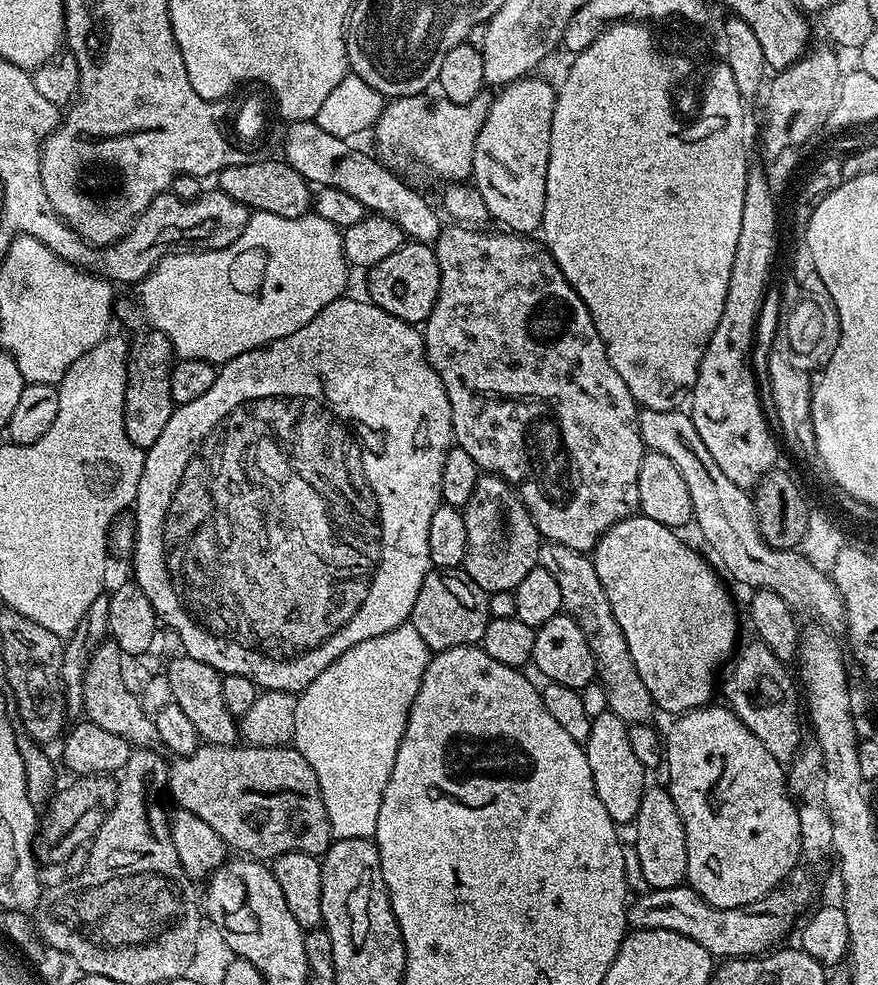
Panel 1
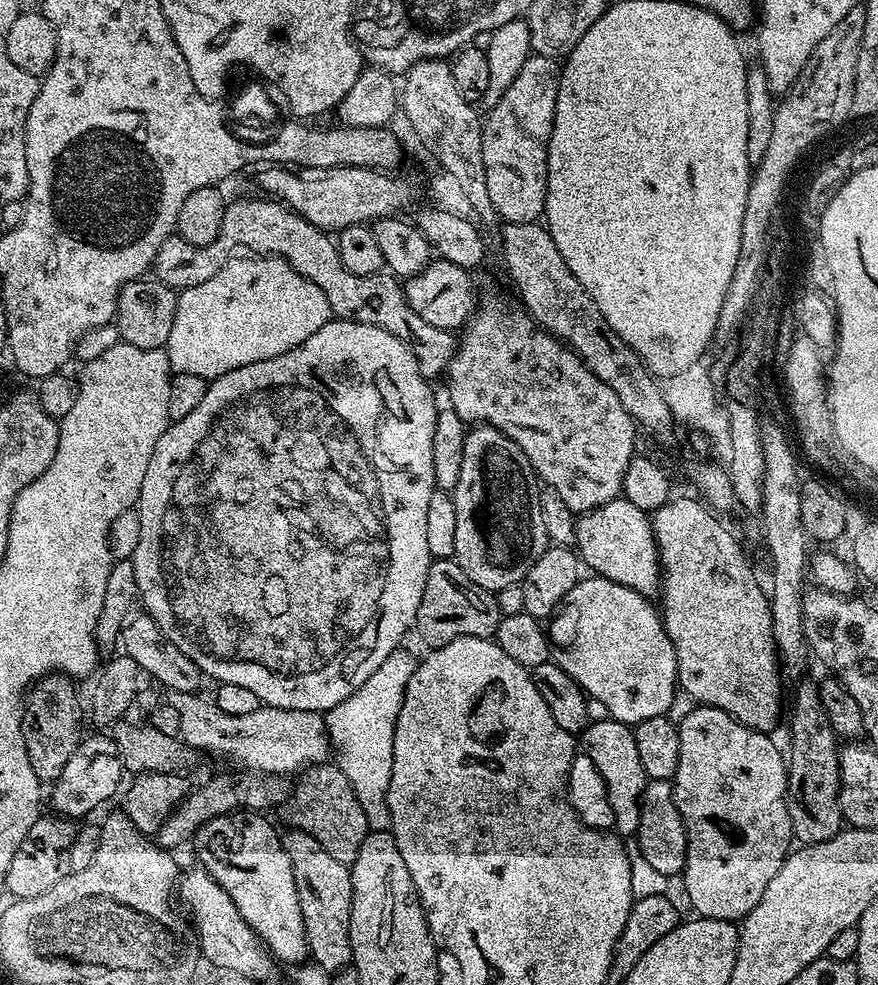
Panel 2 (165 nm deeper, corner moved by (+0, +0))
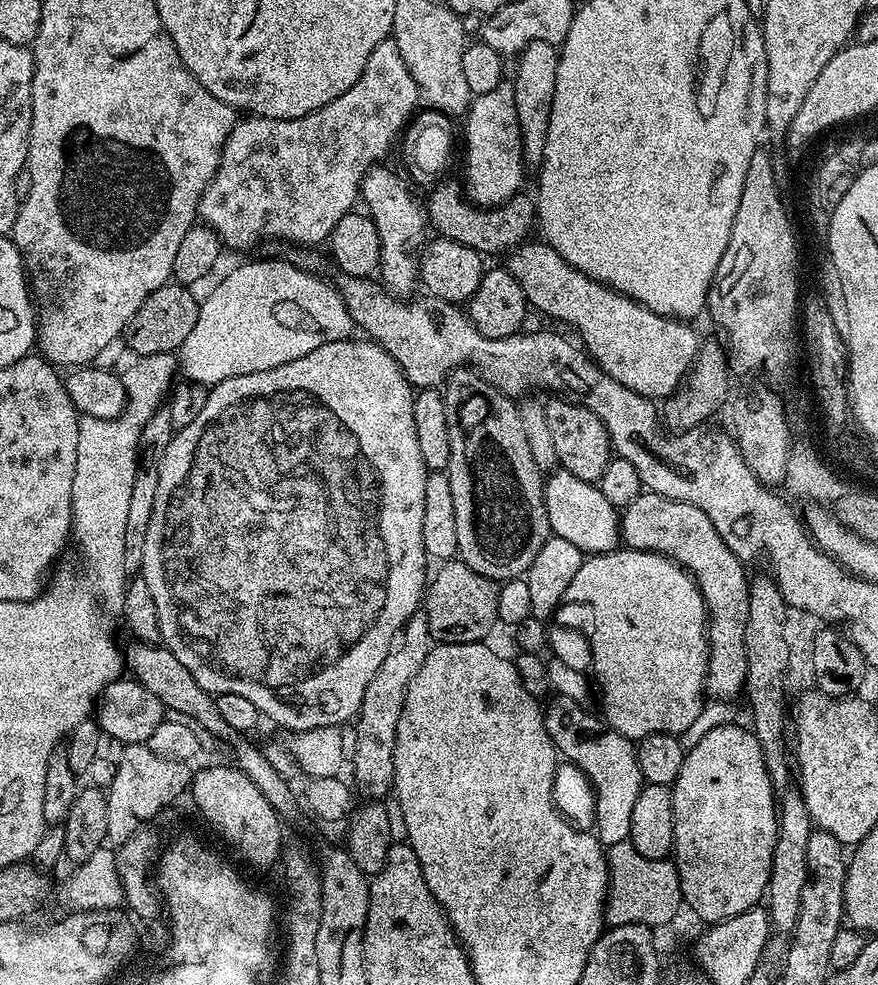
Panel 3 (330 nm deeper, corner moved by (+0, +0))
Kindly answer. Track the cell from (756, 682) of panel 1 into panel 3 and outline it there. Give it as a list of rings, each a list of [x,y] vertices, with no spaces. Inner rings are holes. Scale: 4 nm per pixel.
[[[647,490],[641,492],[630,506],[622,510],[620,516],[620,538],[627,547],[643,552],[656,552],[660,556],[670,556],[678,564],[684,565],[696,580],[700,593],[704,595],[704,604],[708,608],[708,673],[704,679],[705,693],[713,700],[735,701],[744,691],[746,678],[746,618],[748,617],[748,586],[750,576],[744,573],[745,561],[739,560],[722,542],[722,534],[714,530],[714,522],[698,510],[698,506],[690,506],[690,502],[678,502],[674,498],[666,498],[662,494],[654,494]]]

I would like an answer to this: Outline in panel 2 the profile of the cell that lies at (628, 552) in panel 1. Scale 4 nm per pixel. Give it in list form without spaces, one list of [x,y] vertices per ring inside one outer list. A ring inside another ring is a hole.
[[[617,498],[583,513],[576,521],[575,551],[595,575],[610,582],[618,582],[646,597],[657,591],[662,580],[660,555],[656,553],[656,539],[652,533],[649,513],[638,510],[634,502]]]

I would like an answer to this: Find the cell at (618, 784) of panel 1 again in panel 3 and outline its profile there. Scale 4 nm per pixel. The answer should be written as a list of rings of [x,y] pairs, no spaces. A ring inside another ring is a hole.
[[[557,694],[548,702],[544,721],[557,753],[565,761],[576,764],[592,784],[596,796],[596,839],[605,846],[627,840],[630,834],[630,814],[645,785],[642,770],[638,770],[636,744],[609,728],[603,719],[595,720],[583,703]]]

